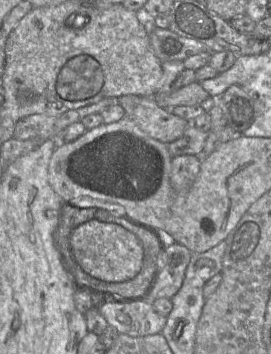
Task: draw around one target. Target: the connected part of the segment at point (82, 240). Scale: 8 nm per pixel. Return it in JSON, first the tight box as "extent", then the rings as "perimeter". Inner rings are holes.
{"extent":[71,219,144,283],"perimeter":[[[97,219],[87,221],[73,230],[71,246],[81,268],[90,276],[105,282],[118,283],[131,280],[143,266],[144,249],[138,237],[119,224]]]}

